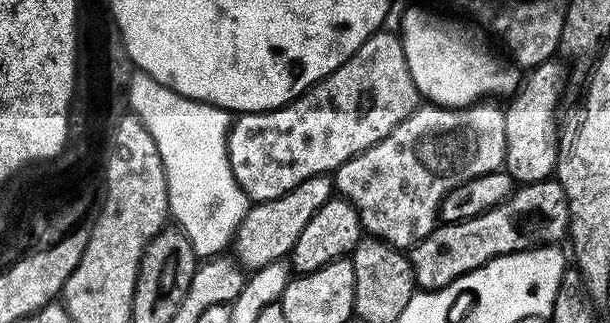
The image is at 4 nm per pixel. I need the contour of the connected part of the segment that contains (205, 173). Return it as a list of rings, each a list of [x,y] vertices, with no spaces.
[[[137,79],[132,89],[133,110],[139,115],[140,122],[152,133],[156,149],[164,161],[164,173],[170,198],[170,215],[179,231],[183,231],[199,257],[217,257],[231,246],[236,229],[248,210],[246,194],[232,177],[232,169],[226,152],[226,136],[232,122],[231,112],[215,107],[212,103],[200,103],[177,95],[171,87],[148,79]]]

